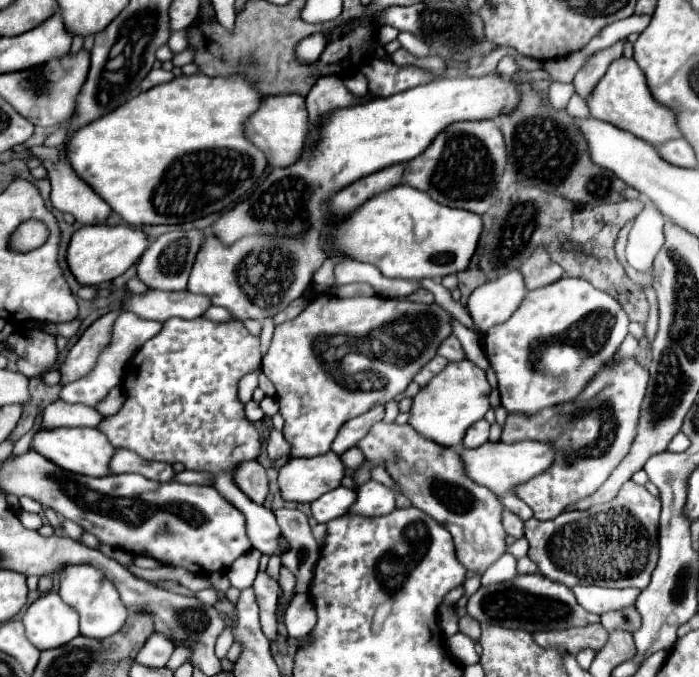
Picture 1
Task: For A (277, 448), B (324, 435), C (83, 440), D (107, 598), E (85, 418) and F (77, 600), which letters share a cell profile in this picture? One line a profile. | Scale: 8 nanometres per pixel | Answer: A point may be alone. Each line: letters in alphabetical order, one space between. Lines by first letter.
A
B
C
D F
E

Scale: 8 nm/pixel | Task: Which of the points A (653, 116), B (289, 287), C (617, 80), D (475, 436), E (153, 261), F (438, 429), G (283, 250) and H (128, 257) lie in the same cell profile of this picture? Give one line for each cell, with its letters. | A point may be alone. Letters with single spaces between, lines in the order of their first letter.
A C
B G
D
E
F
H

